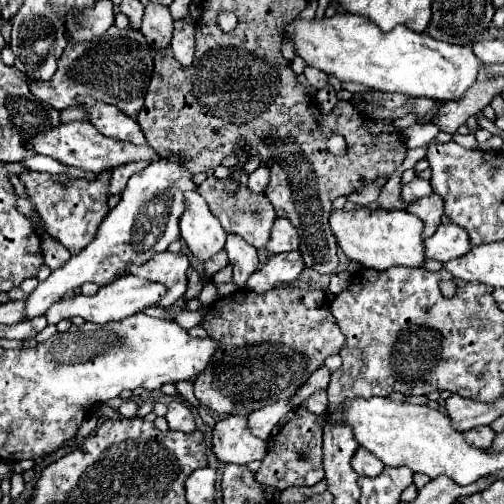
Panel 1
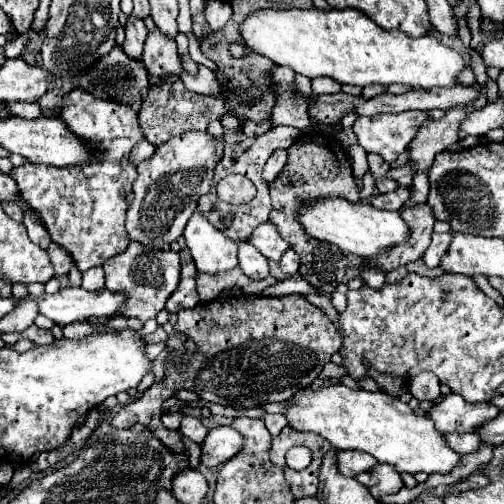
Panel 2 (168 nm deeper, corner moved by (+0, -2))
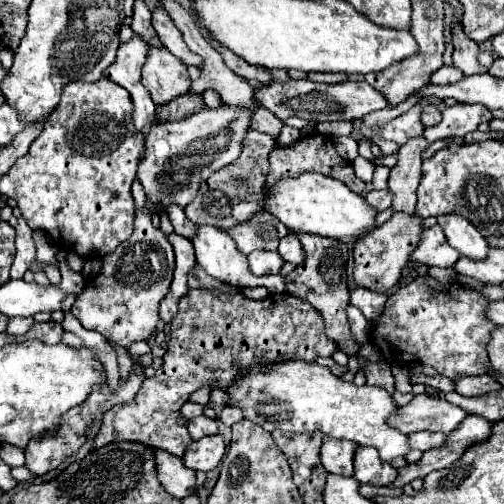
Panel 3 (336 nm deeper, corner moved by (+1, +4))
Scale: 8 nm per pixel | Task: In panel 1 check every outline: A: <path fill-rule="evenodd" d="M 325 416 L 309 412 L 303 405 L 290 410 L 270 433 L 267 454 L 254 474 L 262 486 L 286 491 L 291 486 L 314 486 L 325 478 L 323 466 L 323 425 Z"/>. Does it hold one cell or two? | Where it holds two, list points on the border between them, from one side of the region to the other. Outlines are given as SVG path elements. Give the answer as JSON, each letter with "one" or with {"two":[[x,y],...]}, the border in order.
{"A":"one"}

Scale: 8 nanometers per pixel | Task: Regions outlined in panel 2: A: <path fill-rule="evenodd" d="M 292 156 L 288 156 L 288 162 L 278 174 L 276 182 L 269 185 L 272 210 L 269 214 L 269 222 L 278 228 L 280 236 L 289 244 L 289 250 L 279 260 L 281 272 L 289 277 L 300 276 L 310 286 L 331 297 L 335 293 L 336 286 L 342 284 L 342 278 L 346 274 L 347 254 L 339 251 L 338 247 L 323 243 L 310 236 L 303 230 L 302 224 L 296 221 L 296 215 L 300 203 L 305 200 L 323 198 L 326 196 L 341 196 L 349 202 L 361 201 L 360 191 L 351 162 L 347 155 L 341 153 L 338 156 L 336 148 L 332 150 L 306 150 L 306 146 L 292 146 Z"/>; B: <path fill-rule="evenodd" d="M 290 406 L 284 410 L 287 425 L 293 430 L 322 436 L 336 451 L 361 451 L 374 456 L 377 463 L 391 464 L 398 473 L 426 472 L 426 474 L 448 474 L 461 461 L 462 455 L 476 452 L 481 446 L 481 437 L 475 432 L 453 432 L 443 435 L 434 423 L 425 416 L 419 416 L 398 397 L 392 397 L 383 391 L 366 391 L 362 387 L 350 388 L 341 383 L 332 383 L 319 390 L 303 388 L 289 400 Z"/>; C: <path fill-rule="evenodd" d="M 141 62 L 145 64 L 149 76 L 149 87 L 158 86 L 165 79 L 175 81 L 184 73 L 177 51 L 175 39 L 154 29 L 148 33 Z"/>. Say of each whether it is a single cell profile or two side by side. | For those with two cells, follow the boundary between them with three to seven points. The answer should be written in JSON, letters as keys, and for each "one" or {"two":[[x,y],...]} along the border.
{"A":{"two":[[289,249],[292,249],[300,260],[296,272],[297,275]]},"B":{"two":[[445,435],[444,441],[460,457]]},"C":"one"}

